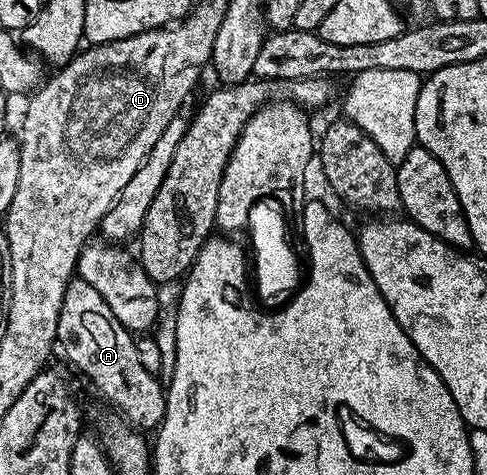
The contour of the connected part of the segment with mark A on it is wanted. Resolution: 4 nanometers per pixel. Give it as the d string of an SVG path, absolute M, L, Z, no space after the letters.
M80 278L71 279L64 290L56 344L130 427L157 429L166 413L163 381L144 370L135 337L120 322L120 318L112 314L112 306L104 302L104 297Z

